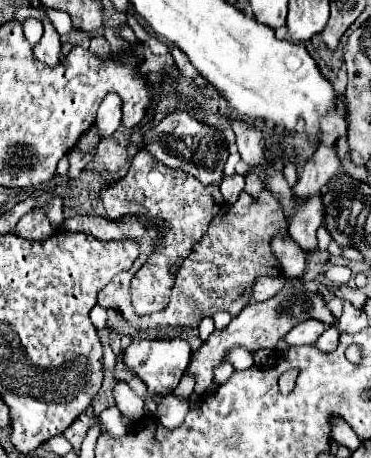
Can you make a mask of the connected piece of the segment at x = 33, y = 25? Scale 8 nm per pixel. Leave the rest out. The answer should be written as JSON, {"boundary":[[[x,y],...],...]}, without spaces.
{"boundary":[[[28,20],[28,22],[24,22],[22,24],[22,28],[24,28],[24,36],[26,36],[26,40],[34,46],[36,44],[36,40],[40,40],[42,38],[42,32],[44,32],[44,26],[42,26],[42,22],[40,20]]]}

